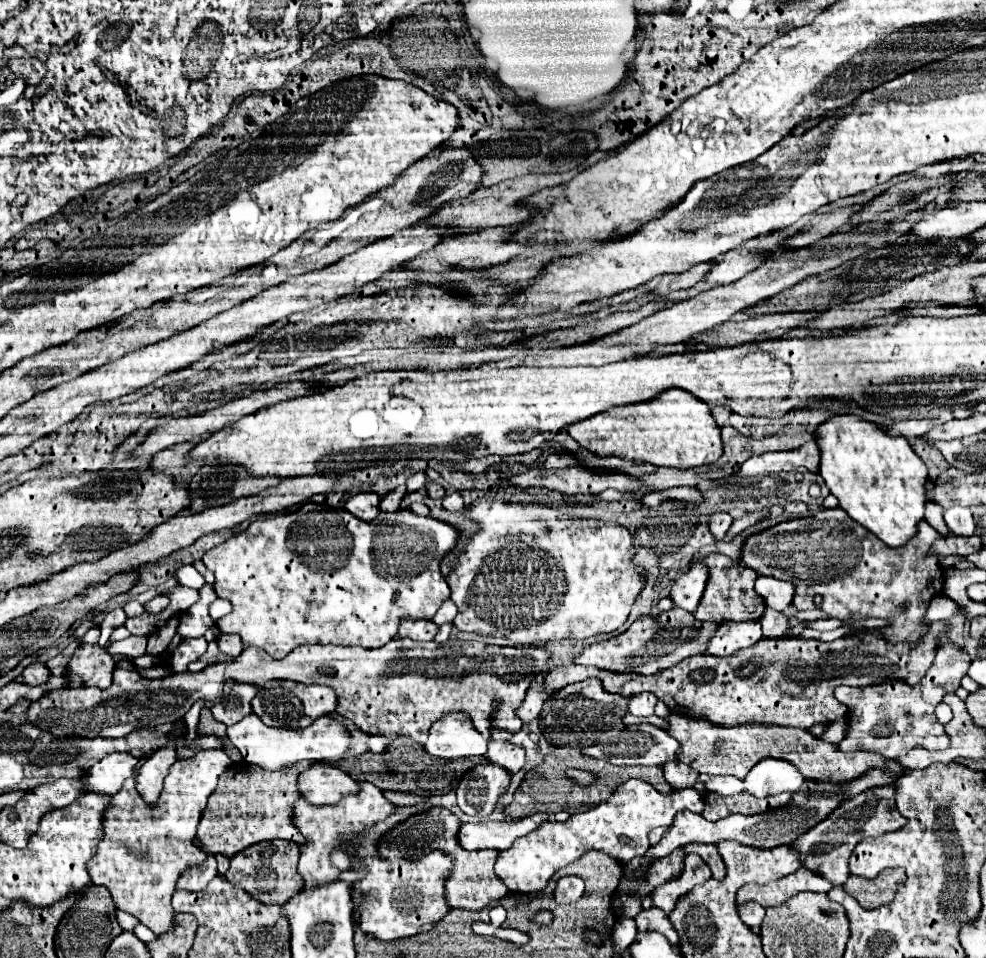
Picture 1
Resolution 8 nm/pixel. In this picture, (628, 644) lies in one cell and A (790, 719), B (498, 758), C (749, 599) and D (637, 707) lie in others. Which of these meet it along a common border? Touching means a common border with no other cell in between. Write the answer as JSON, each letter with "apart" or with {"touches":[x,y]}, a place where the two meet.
{"A":{"touches":[635,672]},"B":"apart","C":{"touches":[702,621]},"D":"apart"}

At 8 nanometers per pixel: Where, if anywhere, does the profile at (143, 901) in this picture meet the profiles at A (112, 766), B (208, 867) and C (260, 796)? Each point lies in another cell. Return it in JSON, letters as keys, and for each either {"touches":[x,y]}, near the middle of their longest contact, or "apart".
{"A":{"touches":[121,786]},"B":{"touches":[188,867]},"C":{"touches":[207,800]}}

